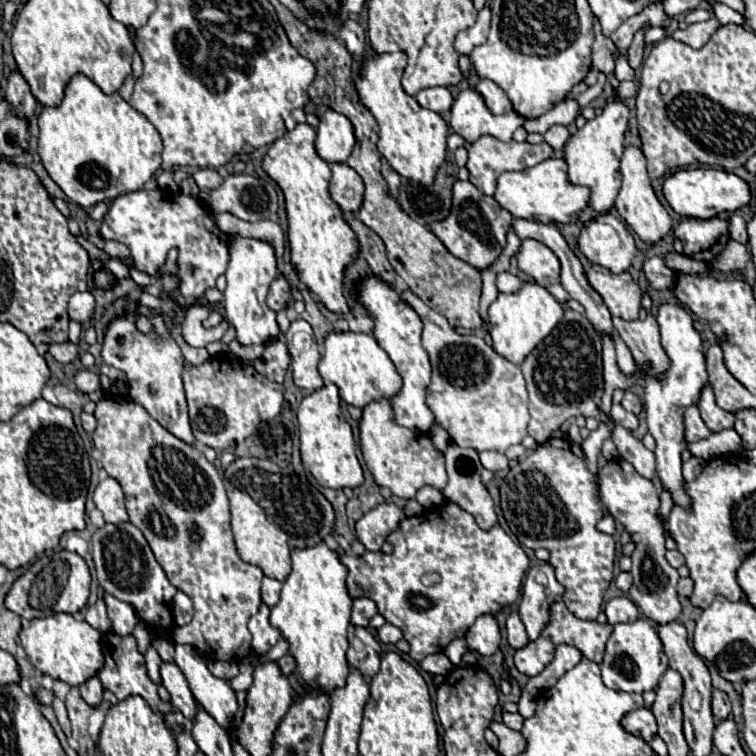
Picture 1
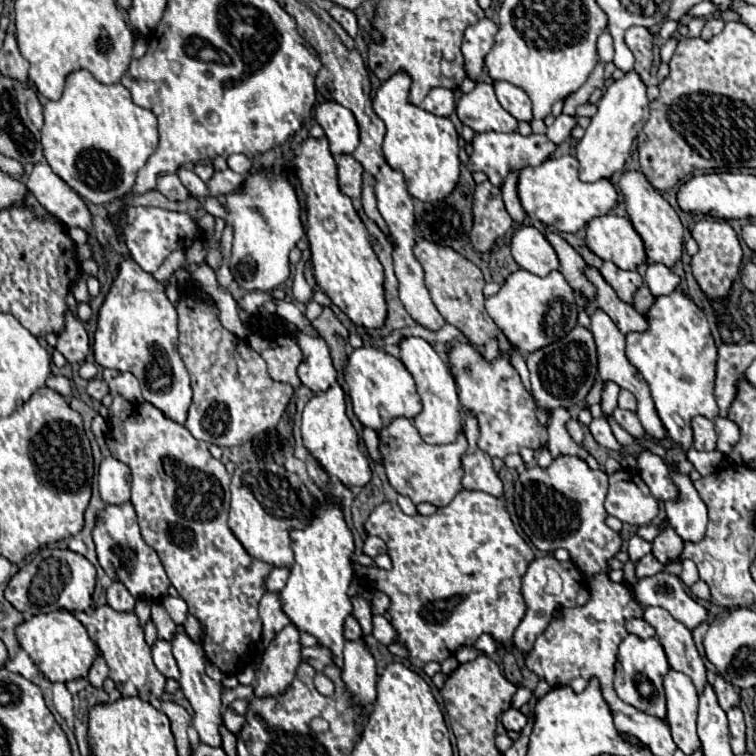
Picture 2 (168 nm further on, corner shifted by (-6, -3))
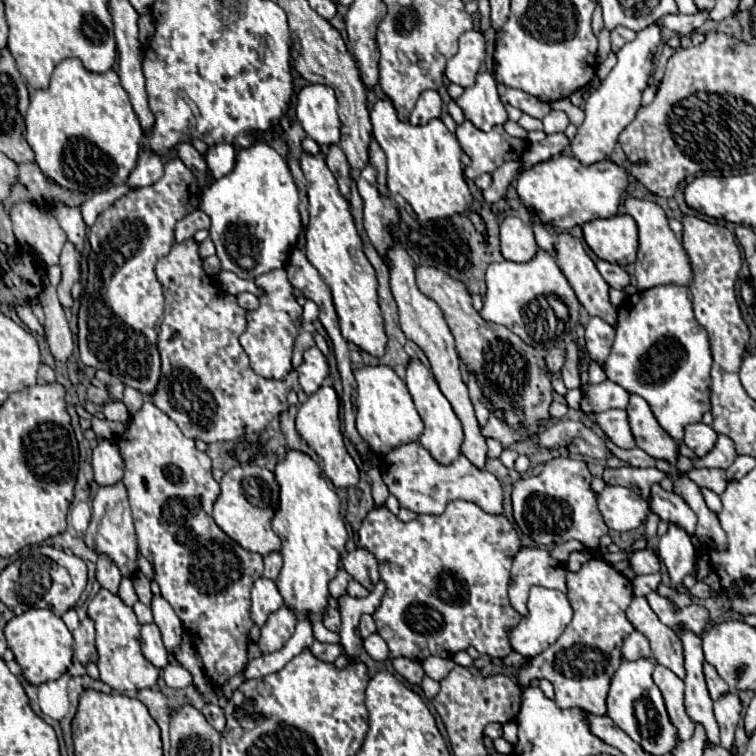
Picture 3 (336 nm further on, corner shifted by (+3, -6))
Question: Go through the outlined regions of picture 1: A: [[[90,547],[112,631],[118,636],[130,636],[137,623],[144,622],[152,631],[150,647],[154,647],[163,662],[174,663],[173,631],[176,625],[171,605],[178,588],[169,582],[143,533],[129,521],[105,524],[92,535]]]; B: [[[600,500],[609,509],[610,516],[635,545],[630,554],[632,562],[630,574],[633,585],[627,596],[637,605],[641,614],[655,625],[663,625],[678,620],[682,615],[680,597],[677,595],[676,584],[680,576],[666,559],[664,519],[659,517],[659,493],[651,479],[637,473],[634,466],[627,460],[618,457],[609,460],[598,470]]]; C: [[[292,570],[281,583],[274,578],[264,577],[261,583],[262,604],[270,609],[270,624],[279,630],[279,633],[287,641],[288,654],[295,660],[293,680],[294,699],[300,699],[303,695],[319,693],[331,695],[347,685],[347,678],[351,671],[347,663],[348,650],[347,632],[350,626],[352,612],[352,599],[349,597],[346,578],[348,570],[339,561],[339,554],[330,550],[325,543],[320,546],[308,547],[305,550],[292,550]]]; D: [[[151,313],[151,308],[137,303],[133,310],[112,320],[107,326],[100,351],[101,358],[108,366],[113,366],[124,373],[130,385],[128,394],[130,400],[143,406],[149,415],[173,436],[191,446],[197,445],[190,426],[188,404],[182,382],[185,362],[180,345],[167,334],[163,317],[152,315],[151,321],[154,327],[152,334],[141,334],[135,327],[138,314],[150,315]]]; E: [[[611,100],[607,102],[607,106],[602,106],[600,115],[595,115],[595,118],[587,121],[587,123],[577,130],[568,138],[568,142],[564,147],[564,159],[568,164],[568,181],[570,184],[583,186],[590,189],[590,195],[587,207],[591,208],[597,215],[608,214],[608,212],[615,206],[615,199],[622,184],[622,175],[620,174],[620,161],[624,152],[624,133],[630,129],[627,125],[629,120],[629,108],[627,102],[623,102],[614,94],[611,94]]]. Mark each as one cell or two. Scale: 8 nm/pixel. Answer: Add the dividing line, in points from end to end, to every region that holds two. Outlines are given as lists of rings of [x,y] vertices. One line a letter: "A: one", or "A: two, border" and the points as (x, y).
A: two, border (103, 593), (106, 592), (128, 603), (140, 620)
B: one
C: two, border (282, 583), (279, 599), (270, 609)
D: one
E: one

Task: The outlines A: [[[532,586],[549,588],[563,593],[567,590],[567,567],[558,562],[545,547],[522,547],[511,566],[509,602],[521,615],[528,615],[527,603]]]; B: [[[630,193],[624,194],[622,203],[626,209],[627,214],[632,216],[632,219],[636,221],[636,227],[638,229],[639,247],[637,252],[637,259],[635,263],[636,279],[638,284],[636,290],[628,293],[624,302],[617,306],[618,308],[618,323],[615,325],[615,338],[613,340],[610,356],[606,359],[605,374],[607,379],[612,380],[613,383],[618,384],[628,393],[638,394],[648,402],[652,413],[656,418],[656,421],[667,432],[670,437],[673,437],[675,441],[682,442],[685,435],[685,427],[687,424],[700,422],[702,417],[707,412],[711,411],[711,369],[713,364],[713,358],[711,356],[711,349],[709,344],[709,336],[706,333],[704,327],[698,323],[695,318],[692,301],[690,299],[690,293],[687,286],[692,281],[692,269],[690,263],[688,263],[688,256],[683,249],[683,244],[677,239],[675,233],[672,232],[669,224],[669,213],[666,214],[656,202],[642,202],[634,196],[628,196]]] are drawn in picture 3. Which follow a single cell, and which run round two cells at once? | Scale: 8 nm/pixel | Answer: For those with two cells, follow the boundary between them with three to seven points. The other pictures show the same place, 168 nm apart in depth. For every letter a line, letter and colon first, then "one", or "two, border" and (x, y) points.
A: one
B: two, border (686, 286), (677, 283), (666, 283), (647, 289), (636, 290)

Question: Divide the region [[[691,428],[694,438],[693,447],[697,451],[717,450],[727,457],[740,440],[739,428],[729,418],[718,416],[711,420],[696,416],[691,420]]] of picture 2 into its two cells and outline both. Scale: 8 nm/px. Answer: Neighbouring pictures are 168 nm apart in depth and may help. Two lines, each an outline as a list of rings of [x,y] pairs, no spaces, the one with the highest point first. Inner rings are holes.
[[[703,416],[693,417],[691,420],[693,433],[693,447],[697,451],[716,450],[717,435],[715,432],[714,420]]]
[[[715,417],[715,432],[717,435],[716,450],[723,453],[724,456],[731,454],[734,445],[740,440],[740,432],[737,425],[729,418]]]

